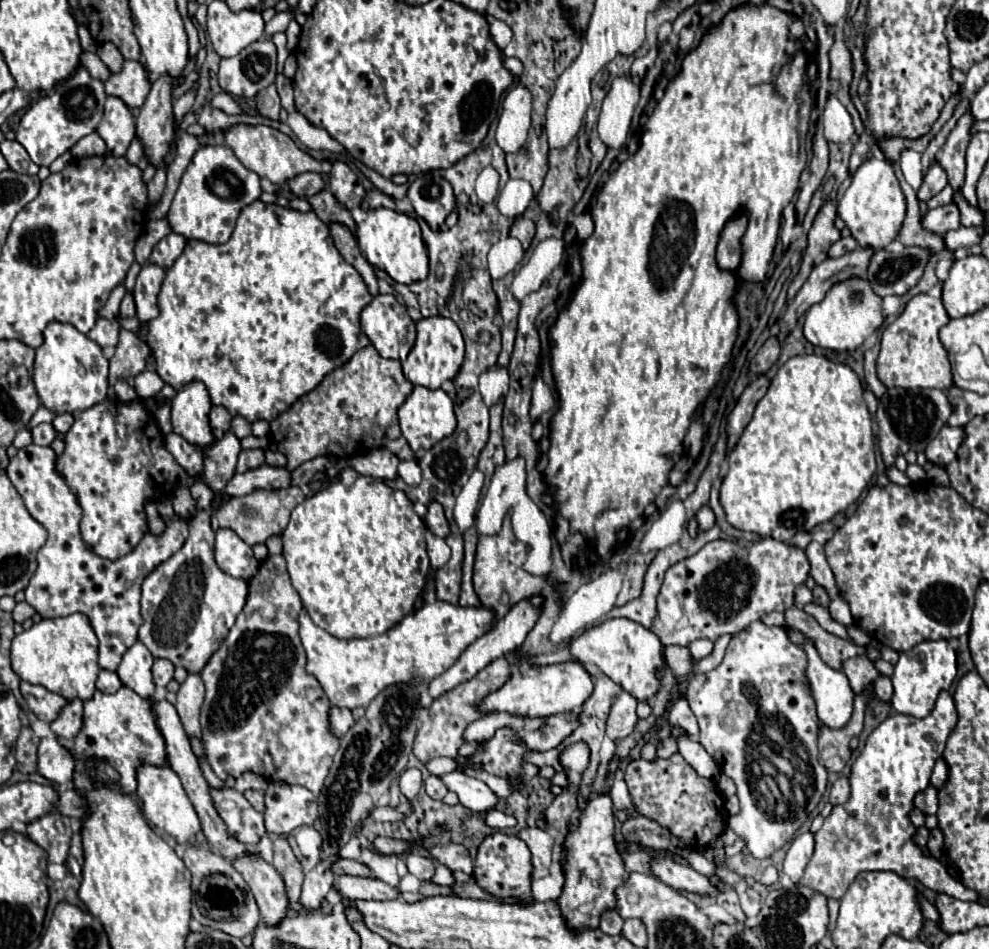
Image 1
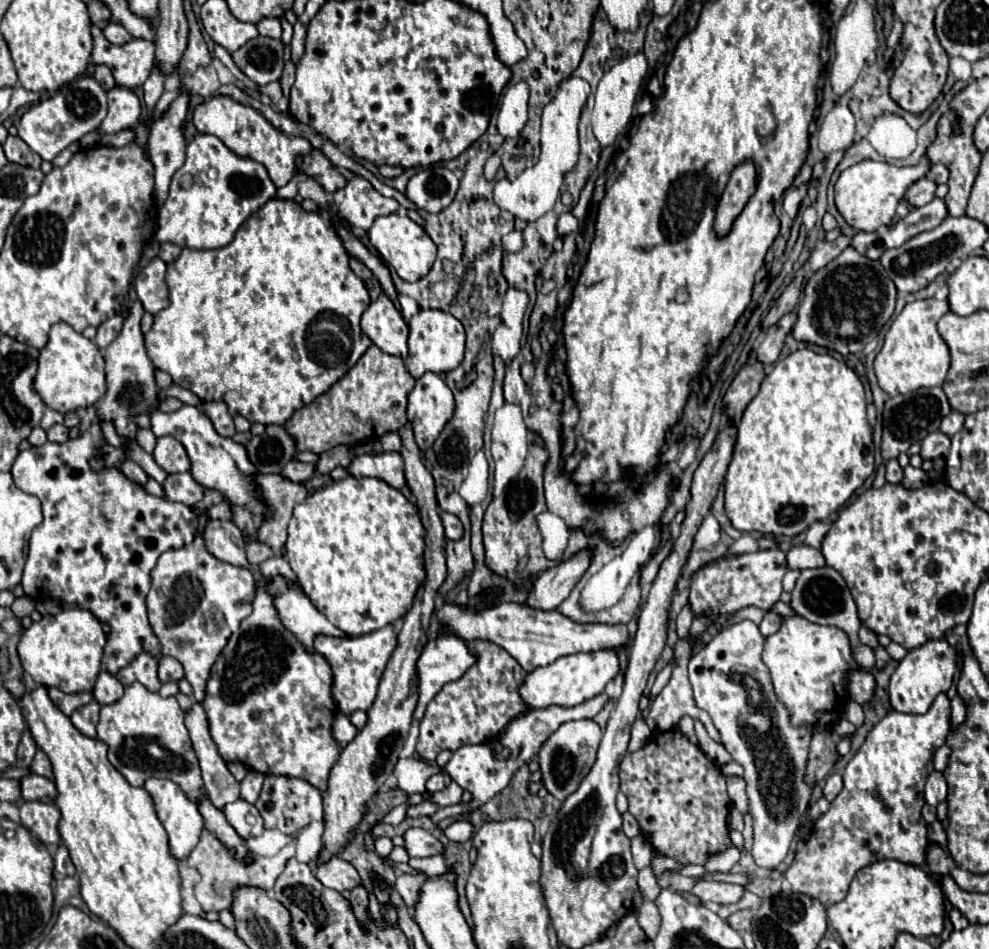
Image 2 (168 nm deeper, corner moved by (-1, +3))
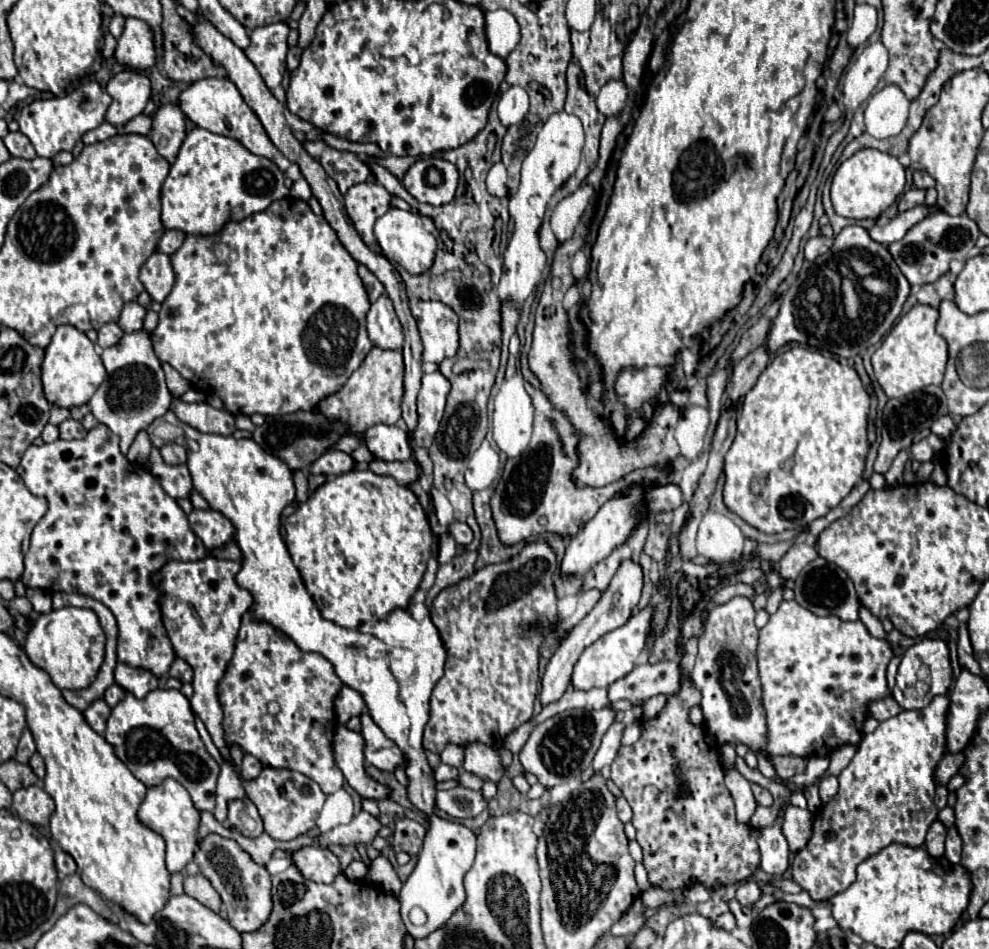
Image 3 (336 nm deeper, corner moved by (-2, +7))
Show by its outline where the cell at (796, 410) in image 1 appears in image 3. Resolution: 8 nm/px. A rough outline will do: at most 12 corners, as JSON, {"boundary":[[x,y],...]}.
{"boundary":[[794,346],[745,395],[725,505],[803,529],[861,481],[870,396]]}

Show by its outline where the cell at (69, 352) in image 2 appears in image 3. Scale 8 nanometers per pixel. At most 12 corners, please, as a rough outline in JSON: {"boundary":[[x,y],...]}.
{"boundary":[[57,327],[45,349],[47,401],[85,405],[105,367],[89,337]]}

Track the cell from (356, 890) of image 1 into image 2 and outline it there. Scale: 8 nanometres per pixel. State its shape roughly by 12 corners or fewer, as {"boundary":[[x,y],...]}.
{"boundary":[[332,857],[314,867],[314,877],[330,889],[360,885],[356,869]]}

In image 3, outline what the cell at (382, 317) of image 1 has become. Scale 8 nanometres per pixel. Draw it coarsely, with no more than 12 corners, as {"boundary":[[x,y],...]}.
{"boundary":[[387,295],[371,303],[369,339],[381,349],[403,347],[403,327]]}

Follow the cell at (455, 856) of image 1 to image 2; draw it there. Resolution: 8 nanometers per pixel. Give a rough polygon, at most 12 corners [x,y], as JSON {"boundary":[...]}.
{"boundary":[[420,827],[404,833],[410,857],[442,853],[442,843]]}

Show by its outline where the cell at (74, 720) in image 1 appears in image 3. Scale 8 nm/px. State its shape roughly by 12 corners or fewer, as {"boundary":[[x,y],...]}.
{"boundary":[[103,699],[83,711],[87,723],[99,735],[105,731],[111,707]]}

